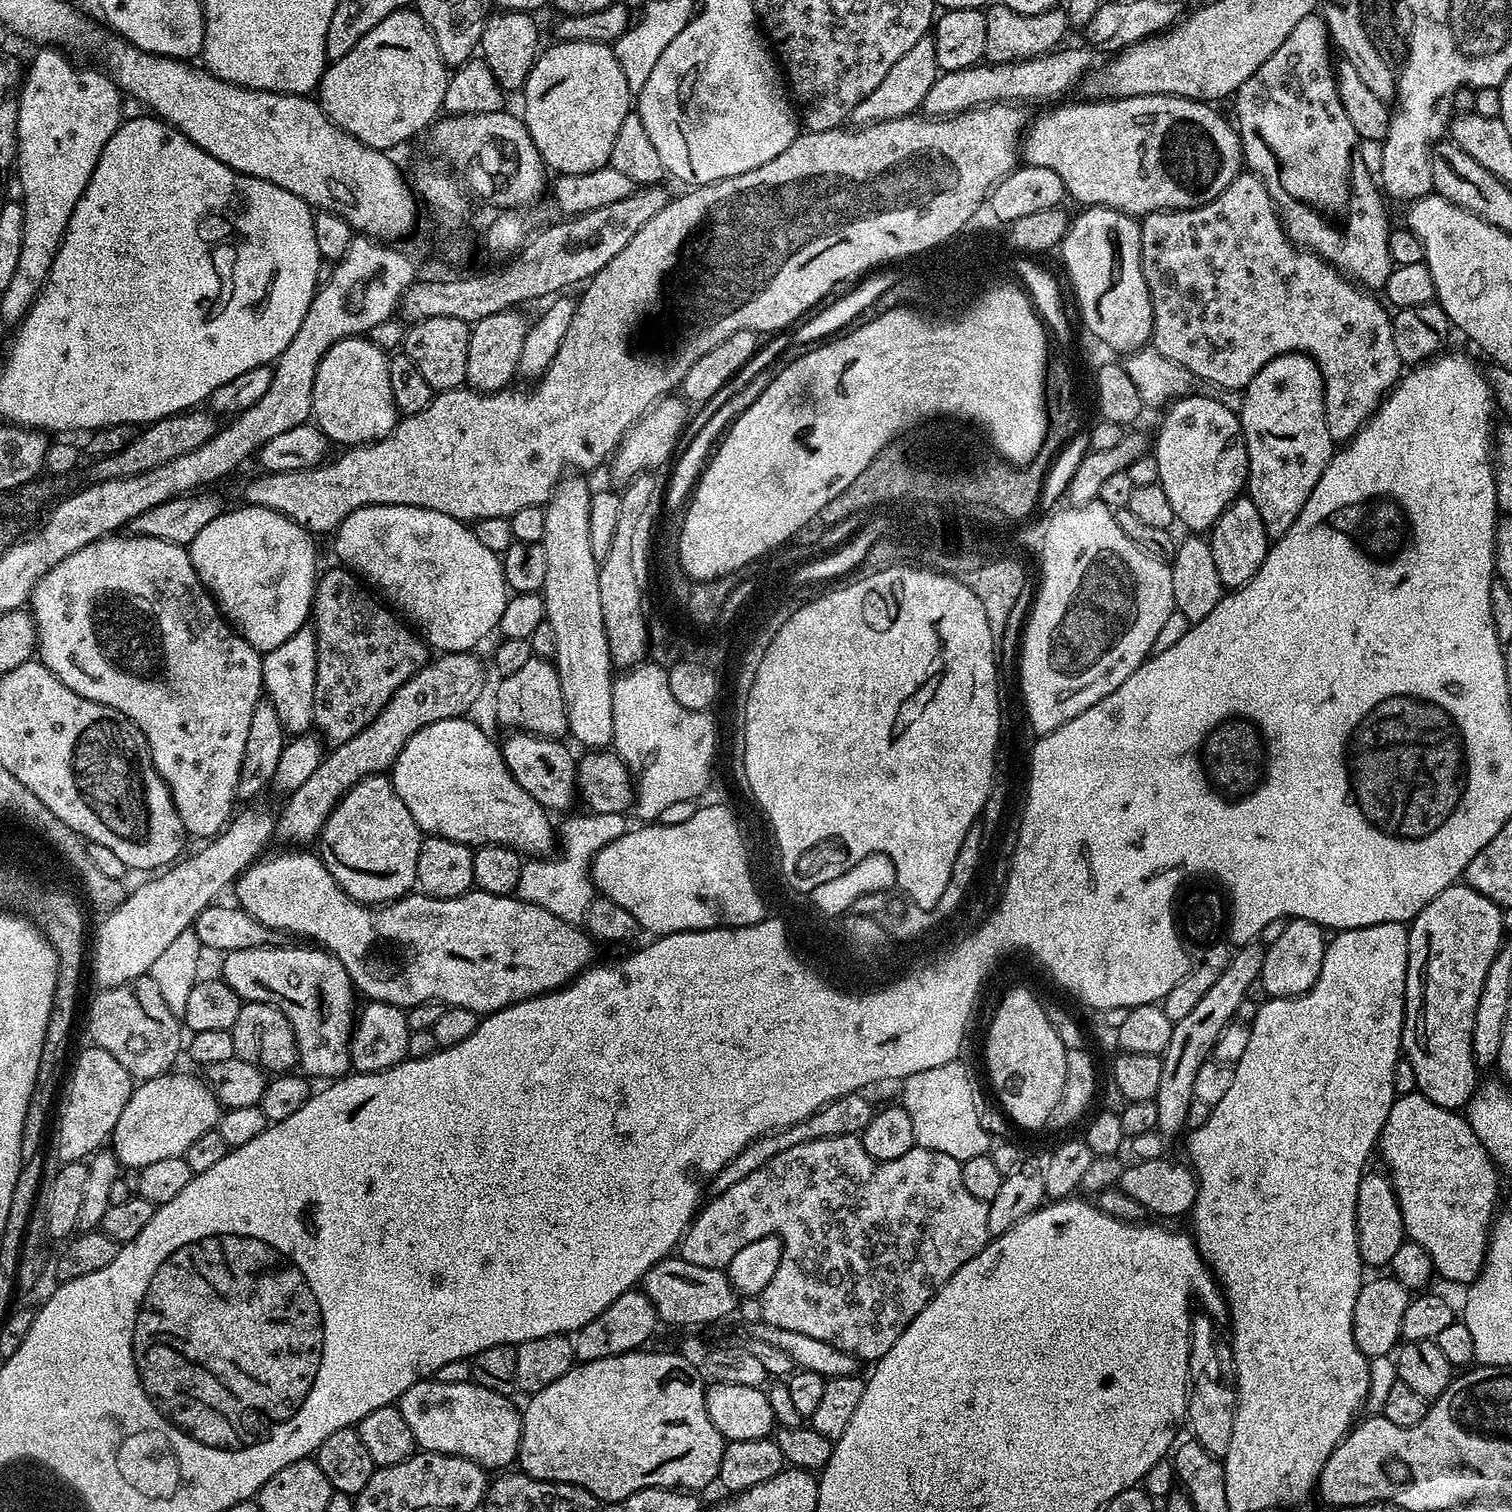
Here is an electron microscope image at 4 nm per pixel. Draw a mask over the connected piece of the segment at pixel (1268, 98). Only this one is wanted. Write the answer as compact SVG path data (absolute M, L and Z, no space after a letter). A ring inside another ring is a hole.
M1313 14L1302 18L1302 22L1294 26L1290 38L1286 38L1286 42L1282 42L1282 46L1278 46L1278 50L1274 50L1274 54L1270 54L1270 58L1266 58L1262 66L1258 66L1258 70L1254 70L1254 74L1250 74L1246 82L1242 82L1234 97L1234 124L1240 137L1243 163L1253 176L1268 187L1288 239L1321 256L1349 280L1365 289L1380 290L1383 289L1386 278L1390 278L1394 267L1388 246L1390 223L1388 224L1388 216L1384 213L1386 200L1377 181L1361 166L1356 168L1356 196L1352 196L1352 160L1354 164L1358 137L1338 94L1331 51L1333 49L1330 47L1328 27L1324 24L1323 15ZM1308 208L1317 208L1318 211L1341 220L1341 224L1308 224Z

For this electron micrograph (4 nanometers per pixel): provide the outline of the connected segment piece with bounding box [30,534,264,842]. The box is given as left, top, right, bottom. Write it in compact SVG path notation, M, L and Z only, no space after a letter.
M113 534L103 536L100 540L94 540L82 546L78 550L74 550L74 554L70 554L66 558L62 558L62 562L58 562L58 566L54 566L50 571L36 583L32 595L30 597L30 613L36 623L36 651L41 664L45 664L52 673L54 673L66 686L70 686L70 690L74 690L74 694L82 694L82 698L86 698L90 702L98 702L102 706L110 706L114 710L118 710L118 714L126 714L126 718L130 718L130 722L134 722L134 726L138 726L138 730L144 736L144 741L148 743L148 759L151 760L153 768L158 770L158 774L168 783L168 789L172 795L174 806L178 810L178 818L182 818L184 831L189 837L201 836L201 841L207 842L214 836L219 836L225 828L228 827L233 815L234 809L238 804L236 795L236 787L238 786L238 778L242 770L242 758L246 754L246 740L250 738L250 718L254 715L254 706L262 699L264 683L262 682L262 656L256 651L254 646L250 646L250 642L246 642L239 632L233 630L228 621L216 607L216 601L212 599L209 591L198 578L198 574L194 570L192 560L188 556L188 549L185 545L175 544L169 540L162 538L150 538L149 536L138 536L135 534Z

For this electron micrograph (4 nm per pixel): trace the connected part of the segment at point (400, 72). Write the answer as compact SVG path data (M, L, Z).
M407 7L390 14L390 18L382 18L350 54L342 54L342 58L325 67L324 77L318 85L318 103L347 136L358 138L358 142L371 148L393 150L420 131L421 135L441 115L449 75L431 30L419 12Z

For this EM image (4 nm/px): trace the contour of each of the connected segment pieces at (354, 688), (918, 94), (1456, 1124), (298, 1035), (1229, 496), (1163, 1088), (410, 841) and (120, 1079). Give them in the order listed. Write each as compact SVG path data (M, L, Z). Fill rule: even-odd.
M343 566L335 567L319 573L310 617L318 646L312 722L315 731L332 746L354 738L354 734L374 722L398 688L430 659L429 645L391 607L376 604L377 597L353 573Z
M931 35L918 38L918 42L914 42L914 46L910 46L910 50L906 50L906 54L902 54L902 58L894 62L894 66L890 66L886 78L882 78L882 82L878 82L878 86L874 86L874 90L870 90L870 94L866 94L866 98L862 98L858 106L854 106L851 123L863 126L877 124L879 120L893 120L913 115L923 105L926 94L930 94L930 86L934 86L939 75L941 70L938 58L934 54Z
M1420 1092L1397 1095L1380 1131L1378 1156L1384 1159L1383 1167L1396 1192L1407 1239L1432 1256L1435 1275L1445 1276L1461 1286L1479 1278L1484 1270L1484 1255L1488 1253L1492 1221L1498 1211L1496 1195L1500 1192L1502 1176L1467 1119L1459 1111L1434 1106Z
M265 946L262 948L251 948L250 950L234 950L227 953L223 957L224 973L222 979L225 984L230 986L230 990L234 990L240 995L241 1001L247 1002L253 1000L254 1002L262 1002L263 1004L274 1004L277 1008L282 1010L282 1014L286 1014L286 1018L290 1022L290 1026L294 1030L294 1038L296 1039L296 1054L298 1057L298 1064L301 1069L309 1077L321 1076L324 1082L335 1082L341 1076L349 1075L352 1068L352 1059L350 1058L350 1046L352 1045L352 1029L356 1026L356 1018L358 1015L358 993L352 987L352 979L350 974L346 974L346 966L342 966L342 962L338 962L338 958L330 952L324 951L319 946L304 946L308 948L272 948L273 946Z
M1199 394L1171 401L1164 414L1156 440L1154 436L1154 455L1160 475L1158 482L1162 490L1166 490L1166 498L1170 498L1170 506L1174 509L1177 521L1181 525L1184 523L1189 533L1207 533L1226 510L1226 506L1233 504L1236 497L1245 491L1248 483L1248 455L1239 415L1233 409L1231 412L1222 401Z
M1259 943L1243 945L1239 950L1232 952L1232 960L1222 970L1218 982L1206 990L1204 997L1194 1005L1194 1010L1186 1014L1186 1018L1175 1021L1170 1034L1170 1046L1160 1056L1162 1062L1162 1078L1158 1081L1158 1094L1155 1098L1155 1106L1158 1110L1158 1122L1156 1128L1172 1136L1175 1132L1183 1133L1187 1122L1187 1107L1192 1100L1197 1099L1196 1079L1208 1060L1208 1055L1216 1048L1224 1027L1239 1013L1242 1000L1246 999L1246 990L1250 982L1259 980L1265 949L1259 948Z
M387 775L368 776L334 806L318 837L318 855L326 870L355 900L383 906L417 887L418 854L422 833L410 818L406 802L398 798Z
M87 1047L77 1054L73 1064L71 1061L62 1088L64 1101L60 1104L60 1117L56 1120L54 1143L61 1164L87 1161L92 1153L105 1147L114 1126L118 1126L118 1118L122 1118L122 1110L126 1110L126 1102L134 1087L134 1077L125 1070L122 1062L118 1062L118 1058L106 1054L106 1050L101 1048Z

